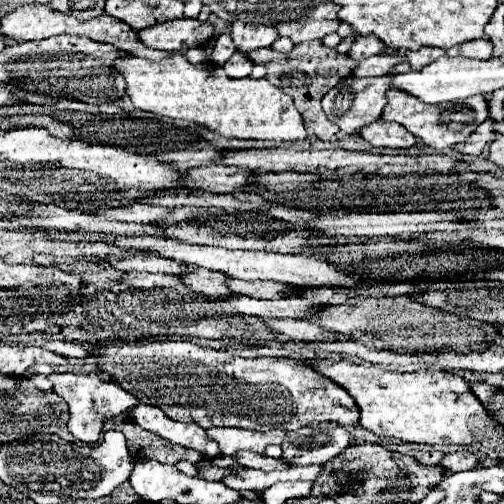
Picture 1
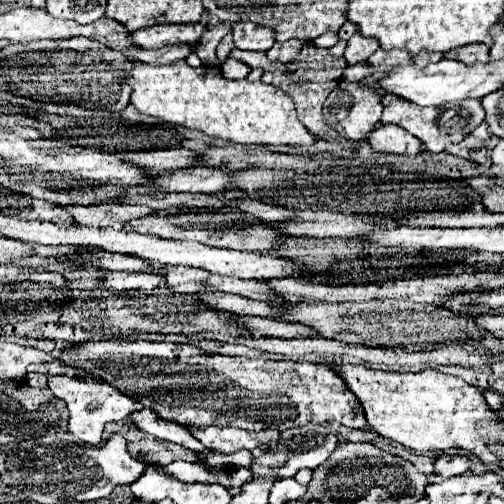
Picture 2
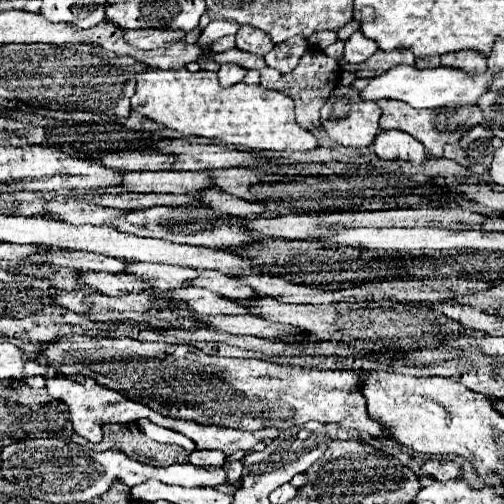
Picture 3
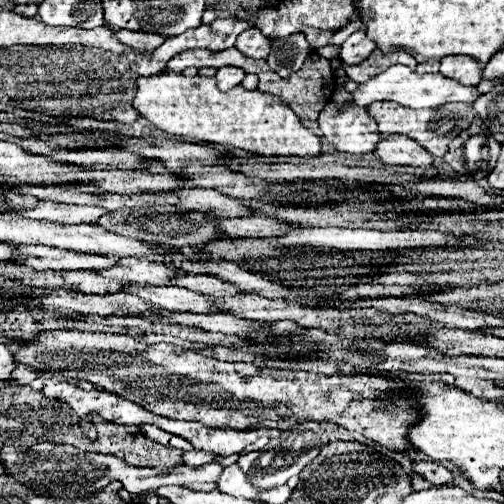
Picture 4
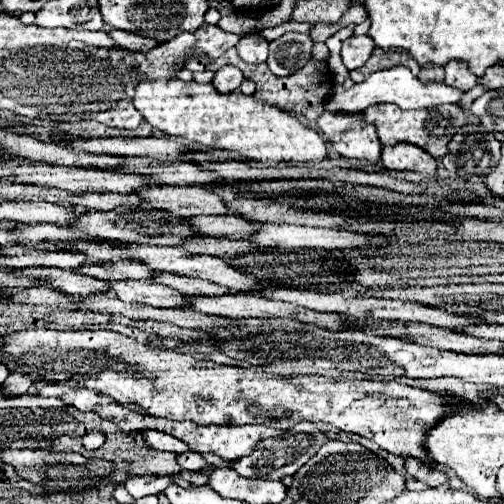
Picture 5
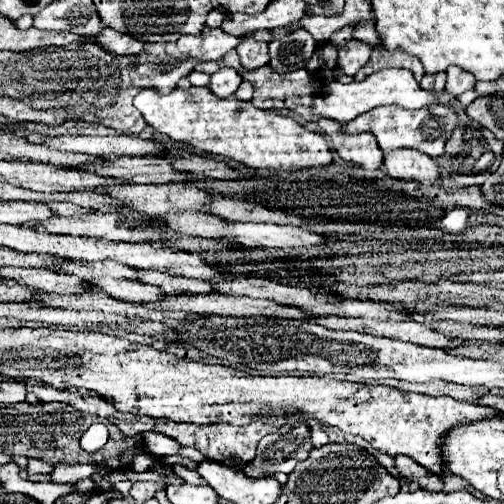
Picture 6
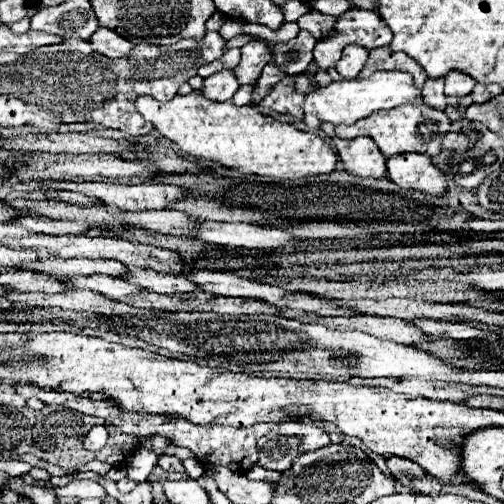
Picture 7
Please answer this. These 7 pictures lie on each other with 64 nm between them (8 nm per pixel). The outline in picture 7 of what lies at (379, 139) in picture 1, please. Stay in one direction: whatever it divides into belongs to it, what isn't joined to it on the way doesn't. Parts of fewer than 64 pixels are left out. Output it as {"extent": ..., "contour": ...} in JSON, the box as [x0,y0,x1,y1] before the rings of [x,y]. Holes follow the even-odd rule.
{"extent":[388,152,446,194],"contour":[[[404,152],[404,156],[390,156],[388,178],[400,188],[422,190],[426,194],[444,194],[446,176],[432,164],[430,156],[416,156],[416,152]]]}

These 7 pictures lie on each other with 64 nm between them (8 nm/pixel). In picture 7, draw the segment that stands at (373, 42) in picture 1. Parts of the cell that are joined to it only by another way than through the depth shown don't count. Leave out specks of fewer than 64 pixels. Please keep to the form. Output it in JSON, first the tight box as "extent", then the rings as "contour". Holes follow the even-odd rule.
{"extent":[336,44,368,78],"contour":[[[348,44],[342,52],[342,58],[336,64],[336,70],[344,76],[344,78],[356,78],[358,72],[364,68],[368,60],[368,48],[360,48],[360,46],[352,46]]]}

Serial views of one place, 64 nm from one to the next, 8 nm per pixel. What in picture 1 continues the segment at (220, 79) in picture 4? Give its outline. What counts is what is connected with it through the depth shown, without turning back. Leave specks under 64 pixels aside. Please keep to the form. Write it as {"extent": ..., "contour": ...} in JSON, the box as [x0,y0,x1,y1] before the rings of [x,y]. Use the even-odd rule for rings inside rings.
{"extent":[224,52,254,78],"contour":[[[236,52],[226,64],[224,64],[224,70],[230,78],[246,78],[250,76],[254,64],[244,56],[244,52]]]}

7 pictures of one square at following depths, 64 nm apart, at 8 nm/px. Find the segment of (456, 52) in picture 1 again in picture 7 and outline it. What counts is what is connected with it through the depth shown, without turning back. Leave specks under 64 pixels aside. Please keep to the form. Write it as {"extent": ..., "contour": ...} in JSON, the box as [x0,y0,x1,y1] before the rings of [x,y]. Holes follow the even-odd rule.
{"extent":[446,72,476,96],"contour":[[[452,72],[446,76],[446,96],[464,96],[470,94],[472,88],[476,86],[476,80],[470,76],[464,76],[464,72]]]}

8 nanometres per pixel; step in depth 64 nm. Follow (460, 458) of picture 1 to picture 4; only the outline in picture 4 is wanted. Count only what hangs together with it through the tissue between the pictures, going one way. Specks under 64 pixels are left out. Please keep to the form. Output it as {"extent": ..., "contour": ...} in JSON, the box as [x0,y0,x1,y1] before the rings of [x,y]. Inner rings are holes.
{"extent":[414,460,452,486],"contour":[[[434,460],[416,462],[414,464],[414,472],[418,472],[420,476],[424,476],[434,486],[444,486],[444,484],[450,484],[452,482],[452,472],[444,464],[434,462]]]}

